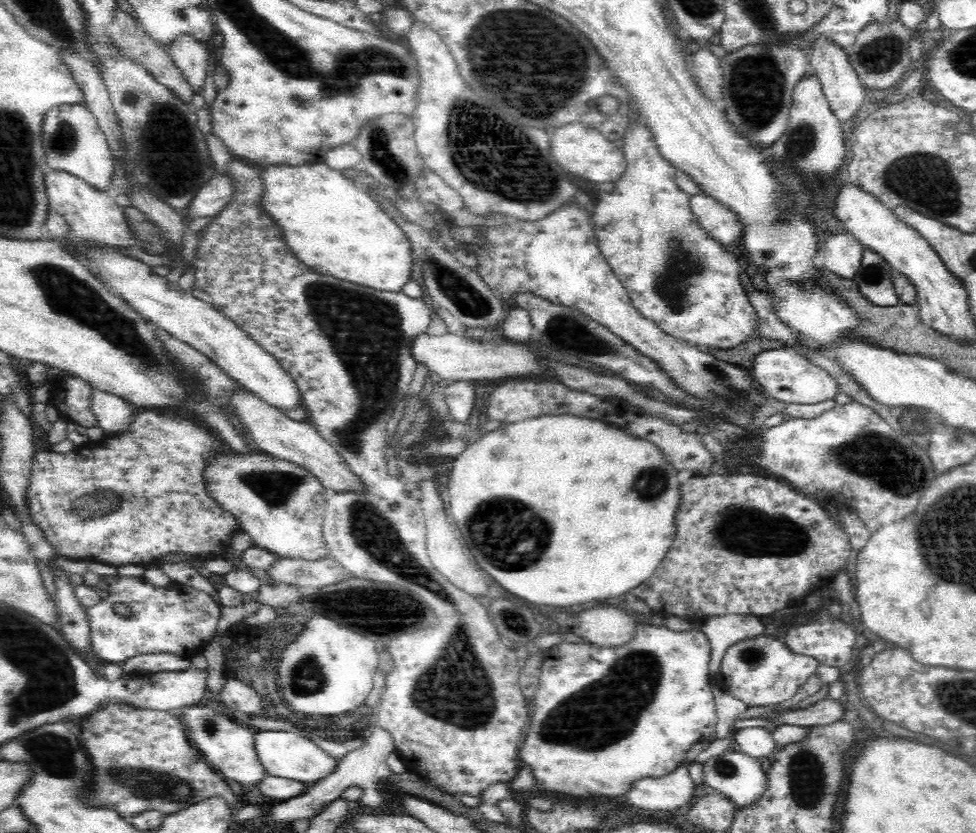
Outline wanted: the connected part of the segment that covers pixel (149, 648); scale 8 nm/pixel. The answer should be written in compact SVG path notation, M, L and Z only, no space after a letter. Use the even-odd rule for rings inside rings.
M118 573L116 576L122 577L122 580L109 586L108 598L100 599L96 604L86 609L86 616L90 619L90 648L94 650L94 654L98 658L108 660L108 663L122 664L124 660L137 654L153 652L192 656L198 650L204 652L204 644L208 644L208 640L215 638L222 610L220 610L220 603L215 594L212 593L208 596L209 589L196 590L188 584L174 586L174 588L158 588L154 584L148 584L148 581L138 580L138 577L123 576ZM116 602L128 604L132 614L130 616L118 616L118 612L112 610L112 604L116 604Z

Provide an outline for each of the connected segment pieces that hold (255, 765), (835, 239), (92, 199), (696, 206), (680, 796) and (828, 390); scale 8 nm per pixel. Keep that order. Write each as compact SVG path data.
M209 698L200 703L182 707L179 712L186 721L190 740L194 742L194 746L214 770L244 786L257 785L265 780L268 774L258 760L255 749L255 730L250 730L246 726L238 726L234 722L235 718L232 718L226 709L215 705Z
M836 233L834 236L828 236L822 247L822 256L824 256L824 268L828 269L832 276L851 279L860 268L862 262L862 252L864 245L850 233Z
M46 169L45 187L49 208L62 215L68 222L68 226L72 229L69 242L82 242L88 238L106 245L124 247L138 245L144 249L148 248L148 242L139 242L133 234L132 226L129 226L128 218L125 217L125 211L114 201L114 195L94 189L92 185L86 184L86 181L75 177L74 174L62 172L62 170Z
M703 192L690 197L689 205L698 217L701 227L718 242L728 243L740 239L744 226L738 215L716 198Z
M681 764L661 777L641 778L625 794L626 798L632 806L644 810L677 810L696 798L694 789L697 785L688 773L689 765Z
M782 347L763 350L758 354L750 376L754 383L771 397L780 402L798 404L816 404L824 400L834 399L838 394L838 383L830 377L826 370L814 365L809 359L801 356L793 348Z

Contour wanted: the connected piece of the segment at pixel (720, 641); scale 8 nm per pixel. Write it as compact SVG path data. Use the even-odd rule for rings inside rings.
M724 614L708 618L698 630L707 636L712 647L710 672L718 672L727 648L734 643L746 640L746 638L764 634L765 628L766 625L756 615Z

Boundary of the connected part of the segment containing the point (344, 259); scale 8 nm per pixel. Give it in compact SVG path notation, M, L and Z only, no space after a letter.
M324 162L294 166L268 165L263 168L261 179L264 185L261 196L263 211L273 218L274 230L276 232L282 230L282 238L286 240L286 244L290 246L290 250L294 250L294 256L300 258L306 266L314 268L314 271L317 271L320 274L327 274L342 280L348 280L348 282L356 282L356 284L364 285L376 290L400 291L402 286L411 280L410 274L412 274L412 266L414 266L414 264L409 239L406 238L406 235L403 233L401 227L397 225L397 222L394 222L394 219L389 214L386 214L379 203L367 193L364 186L358 185L341 171L330 168Z

